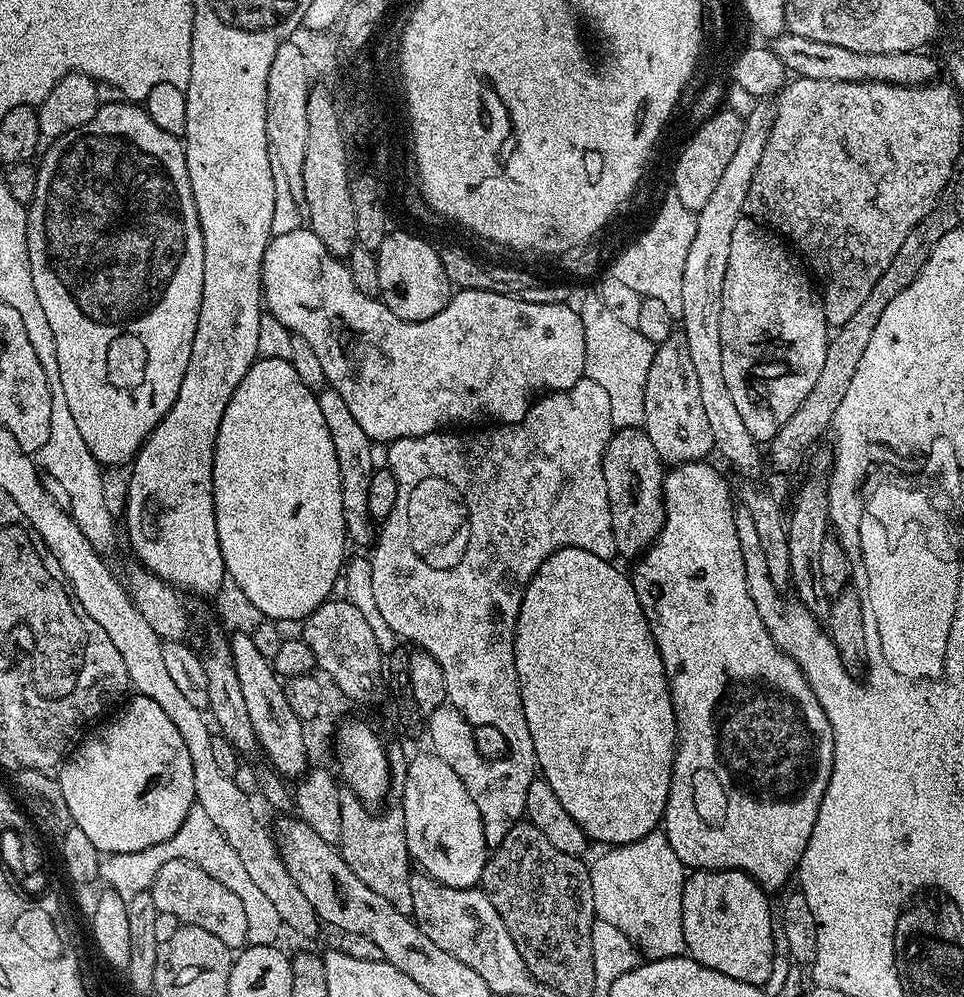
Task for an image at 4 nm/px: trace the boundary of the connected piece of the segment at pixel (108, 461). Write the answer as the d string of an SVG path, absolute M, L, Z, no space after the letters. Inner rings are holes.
M101 103L90 122L62 134L43 149L32 204L27 205L28 257L30 274L34 278L34 294L38 294L38 302L42 302L42 310L50 321L50 330L54 330L54 346L58 346L58 374L62 374L62 391L66 393L70 414L82 433L82 442L90 446L90 454L94 454L102 466L127 465L140 451L148 435L156 429L158 422L162 422L162 418L174 406L178 386L182 386L186 366L190 366L190 350L194 346L194 330L198 326L202 306L204 277L202 230L198 210L194 206L194 194L190 190L190 174L186 170L186 154L181 137L162 130L139 103L119 103Z

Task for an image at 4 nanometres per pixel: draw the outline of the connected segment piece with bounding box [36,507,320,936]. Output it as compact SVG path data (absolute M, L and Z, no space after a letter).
M63 507L54 510L54 528L39 528L36 532L42 542L58 558L58 566L62 566L65 578L72 588L72 593L82 602L82 610L106 630L110 642L114 642L118 654L122 654L122 662L126 662L126 670L131 687L139 695L153 698L169 715L174 726L182 736L186 748L190 751L190 760L194 767L194 788L197 807L206 811L212 824L220 830L225 840L238 854L243 869L250 876L258 890L273 903L274 910L278 911L281 923L288 929L294 930L302 936L314 936L320 927L319 916L312 905L303 897L302 890L290 877L276 847L273 835L260 824L249 796L236 784L234 778L224 776L215 763L211 738L214 735L205 713L191 705L179 691L178 686L171 680L162 659L164 641L158 634L154 634L152 627L138 614L134 602L128 596L128 590L121 579L108 569L104 562L105 557L90 546L86 534L78 530L72 513Z

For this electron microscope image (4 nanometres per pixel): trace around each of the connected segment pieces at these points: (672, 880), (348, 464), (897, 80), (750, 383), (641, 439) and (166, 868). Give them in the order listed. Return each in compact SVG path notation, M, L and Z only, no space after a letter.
M662 830L646 834L638 842L609 847L590 864L590 882L594 890L594 910L599 919L616 926L636 945L648 960L661 960L685 955L682 930L682 894L686 879L686 865L674 854L674 846Z
M323 387L319 389L318 399L322 418L326 418L326 430L330 430L330 442L334 442L334 454L338 454L338 474L342 482L342 514L344 515L344 530L349 541L356 544L371 545L374 540L374 519L367 508L369 499L370 480L374 471L372 464L372 448L374 441L358 426L354 414L350 414L350 406L342 394L338 394L333 388Z
M783 32L778 36L773 37L773 40L771 41L770 47L772 51L774 51L779 56L779 60L783 62L785 69L792 73L793 75L796 75L797 77L806 77L806 78L814 78L815 81L868 81L868 80L874 80L874 81L886 81L888 84L926 84L931 83L932 81L935 81L939 76L937 76L938 72L941 73L942 66L941 63L938 62L936 59L928 56L929 53L918 51L918 52L899 52L898 54L860 54L857 51L854 50L847 50L843 49L842 46L835 46L831 45L828 42L814 42L810 38L804 38L801 35L794 35L789 32Z
M741 218L738 226L734 226L734 235L730 238L730 258L726 262L726 282L722 282L722 330L720 331L722 375L726 377L726 386L730 386L730 394L734 397L734 406L738 406L738 414L742 414L742 422L746 422L746 430L750 430L750 434L758 442L770 442L774 434L778 434L778 430L782 430L782 426L790 422L794 410L798 410L798 406L806 402L806 394L814 390L814 382L818 382L818 374L822 374L822 366L826 363L830 325L824 313L821 293L806 268L804 273L803 266L805 268L805 265L794 255L793 249L779 235L769 231L761 221L755 218Z
M643 427L618 428L613 431L610 442L602 458L602 474L606 478L606 494L610 502L610 522L614 530L614 542L617 553L622 557L639 557L658 538L664 525L664 478L666 465L660 459L658 450L654 450L654 442L645 434Z
M167 860L152 877L150 891L158 912L174 914L181 924L193 924L202 926L202 930L210 930L214 938L226 942L230 949L240 950L248 944L246 910L242 910L242 902L222 882L206 874L206 870L200 869L196 864L190 861Z

